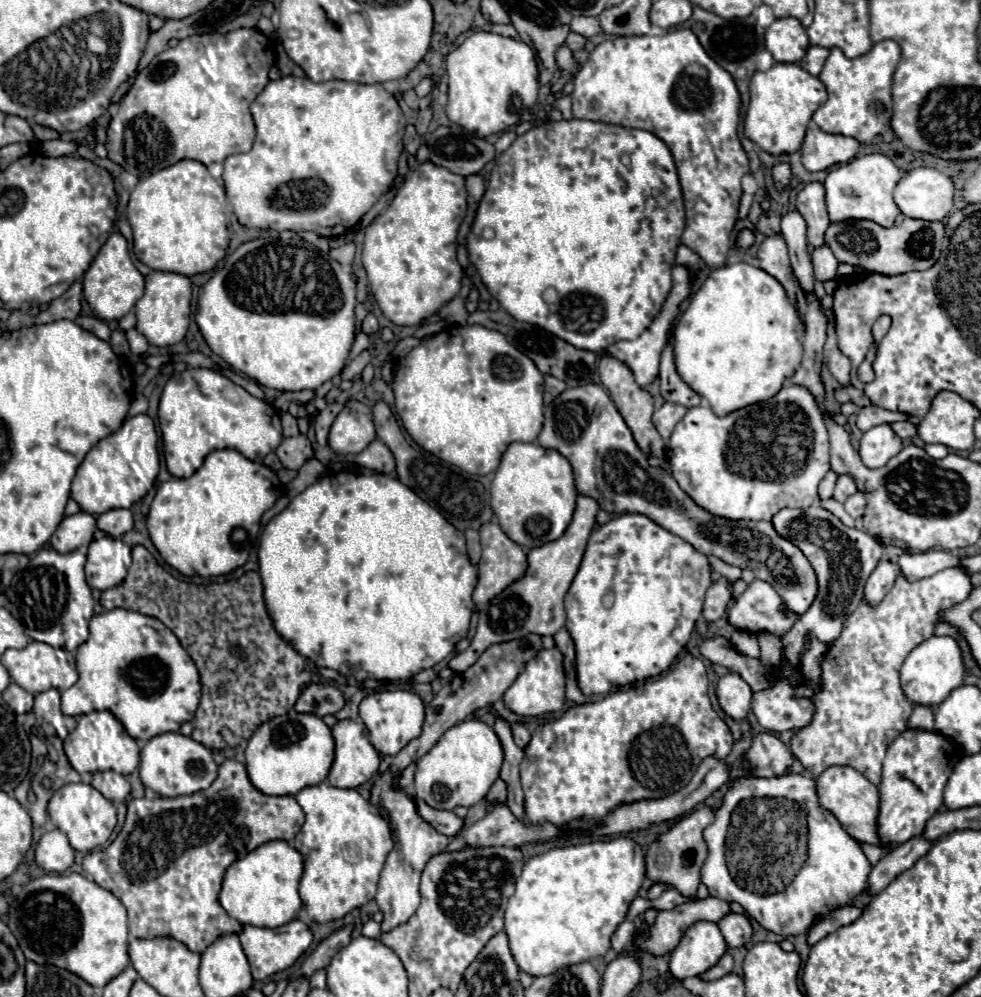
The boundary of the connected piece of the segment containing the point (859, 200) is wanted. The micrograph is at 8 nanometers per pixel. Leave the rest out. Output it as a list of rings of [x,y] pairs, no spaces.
[[[882,153],[856,157],[850,163],[832,167],[822,183],[826,189],[826,209],[830,221],[838,223],[846,219],[870,219],[882,227],[892,227],[896,215],[900,213],[892,199],[892,191],[900,177],[902,171]]]

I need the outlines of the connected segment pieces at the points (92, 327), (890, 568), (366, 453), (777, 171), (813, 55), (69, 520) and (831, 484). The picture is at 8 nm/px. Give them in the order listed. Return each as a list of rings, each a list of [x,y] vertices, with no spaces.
[[[80,315],[80,317],[76,319],[76,323],[78,323],[80,327],[84,327],[84,329],[88,329],[88,331],[96,333],[96,335],[98,335],[100,339],[104,339],[104,341],[108,341],[108,337],[110,337],[110,329],[106,327],[106,323],[104,323],[104,321],[100,321],[100,319],[96,319],[96,317]]]
[[[886,559],[880,561],[864,585],[864,601],[868,601],[868,605],[880,605],[880,601],[892,589],[896,577],[898,577],[898,567]]]
[[[380,439],[372,441],[368,445],[368,449],[354,455],[354,463],[360,465],[360,467],[368,467],[368,469],[384,471],[384,473],[394,471],[394,457],[392,457],[390,449]]]
[[[778,163],[772,167],[772,177],[776,181],[778,189],[784,189],[790,183],[790,165],[786,163]]]
[[[812,45],[812,47],[808,49],[808,53],[806,53],[806,57],[800,61],[802,69],[806,69],[806,71],[812,73],[812,75],[818,75],[818,73],[822,71],[822,65],[824,65],[828,53],[830,53],[830,51],[828,51],[826,47]]]
[[[76,513],[70,517],[64,517],[58,525],[56,533],[50,539],[50,545],[58,553],[70,553],[80,547],[86,547],[92,541],[92,535],[96,531],[96,517],[90,513]]]
[[[830,470],[826,474],[826,477],[822,479],[822,483],[820,483],[820,487],[818,487],[818,497],[820,497],[820,499],[832,497],[832,491],[834,491],[836,484],[836,477],[838,477],[838,475]]]

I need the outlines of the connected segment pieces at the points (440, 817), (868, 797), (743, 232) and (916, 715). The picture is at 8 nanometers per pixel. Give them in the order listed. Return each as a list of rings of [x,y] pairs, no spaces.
[[[416,799],[416,805],[418,805],[420,815],[422,815],[436,831],[440,831],[440,833],[446,835],[446,837],[454,837],[454,835],[464,827],[464,819],[458,817],[456,813],[452,813],[452,811],[432,809],[432,807],[428,807],[424,801],[420,801],[420,799]]]
[[[832,765],[832,767],[824,769],[824,773],[814,777],[814,781],[816,781],[816,795],[818,795],[818,801],[820,801],[820,807],[828,809],[840,821],[842,829],[850,837],[854,837],[856,841],[880,845],[880,839],[878,839],[878,833],[876,833],[880,793],[878,793],[876,785],[872,785],[856,769],[844,767],[844,765]]]
[[[740,229],[738,237],[736,237],[736,245],[738,245],[740,249],[752,247],[754,241],[756,241],[756,237],[754,237],[754,231],[752,231],[752,229]]]
[[[916,705],[910,719],[908,719],[908,727],[910,729],[924,729],[924,731],[932,731],[934,727],[934,715],[930,707],[924,705]]]

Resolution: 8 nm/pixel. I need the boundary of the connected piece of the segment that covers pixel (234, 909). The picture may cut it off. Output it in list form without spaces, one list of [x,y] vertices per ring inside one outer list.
[[[268,841],[246,857],[236,859],[226,869],[218,901],[224,911],[242,925],[280,927],[296,919],[298,911],[302,909],[302,899],[298,895],[302,871],[304,857],[292,845],[286,841]]]

